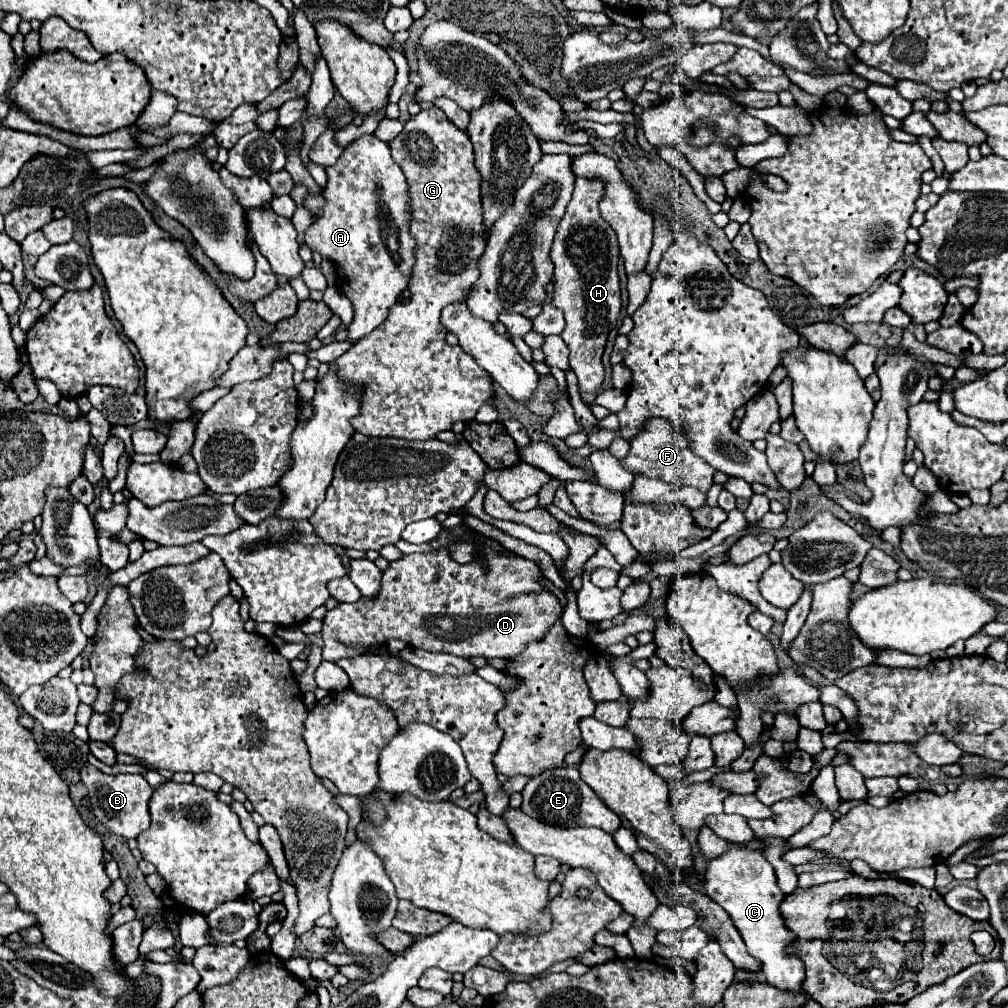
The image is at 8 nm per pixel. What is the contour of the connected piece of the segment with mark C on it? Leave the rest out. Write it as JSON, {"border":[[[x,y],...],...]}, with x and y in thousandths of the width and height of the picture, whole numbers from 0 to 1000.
{"border":[[[726,838],[712,852],[702,854],[698,880],[700,888],[716,898],[718,904],[724,908],[742,943],[756,953],[758,971],[776,983],[796,985],[794,977],[798,973],[798,957],[792,949],[780,945],[780,941],[788,936],[788,928],[780,922],[778,912],[772,904],[778,888],[776,884],[772,884],[768,862],[758,852],[758,848],[736,838]]]}

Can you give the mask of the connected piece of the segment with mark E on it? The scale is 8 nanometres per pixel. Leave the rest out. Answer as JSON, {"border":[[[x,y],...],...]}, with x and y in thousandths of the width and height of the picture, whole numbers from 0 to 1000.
{"border":[[[554,761],[544,763],[532,771],[528,771],[518,783],[518,805],[526,811],[532,811],[540,816],[548,816],[552,820],[593,820],[601,826],[609,826],[615,820],[615,813],[607,807],[597,793],[575,773],[575,765],[571,761]]]}

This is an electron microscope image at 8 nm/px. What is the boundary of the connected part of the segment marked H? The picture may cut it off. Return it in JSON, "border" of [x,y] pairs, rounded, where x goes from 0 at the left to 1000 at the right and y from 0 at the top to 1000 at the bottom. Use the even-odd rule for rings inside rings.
{"border":[[[571,176],[571,188],[562,211],[554,223],[548,241],[550,261],[550,303],[560,309],[562,326],[558,336],[565,346],[565,360],[573,374],[575,388],[591,390],[599,378],[597,350],[605,326],[611,324],[615,311],[615,281],[613,281],[613,237],[609,227],[595,215],[593,201],[599,195],[599,184],[595,178]]]}

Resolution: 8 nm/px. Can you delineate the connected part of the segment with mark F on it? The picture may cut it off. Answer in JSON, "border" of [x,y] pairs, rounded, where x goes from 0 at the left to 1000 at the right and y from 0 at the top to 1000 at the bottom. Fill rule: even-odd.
{"border":[[[647,416],[645,420],[641,420],[641,426],[635,428],[629,434],[629,438],[625,438],[625,449],[615,459],[625,469],[639,469],[641,473],[657,475],[661,479],[685,481],[685,483],[690,483],[694,487],[702,487],[706,483],[706,479],[708,479],[706,477],[708,465],[698,455],[692,455],[685,447],[683,438],[673,434],[669,430],[669,426],[665,426],[665,418],[661,418],[661,416]]]}

